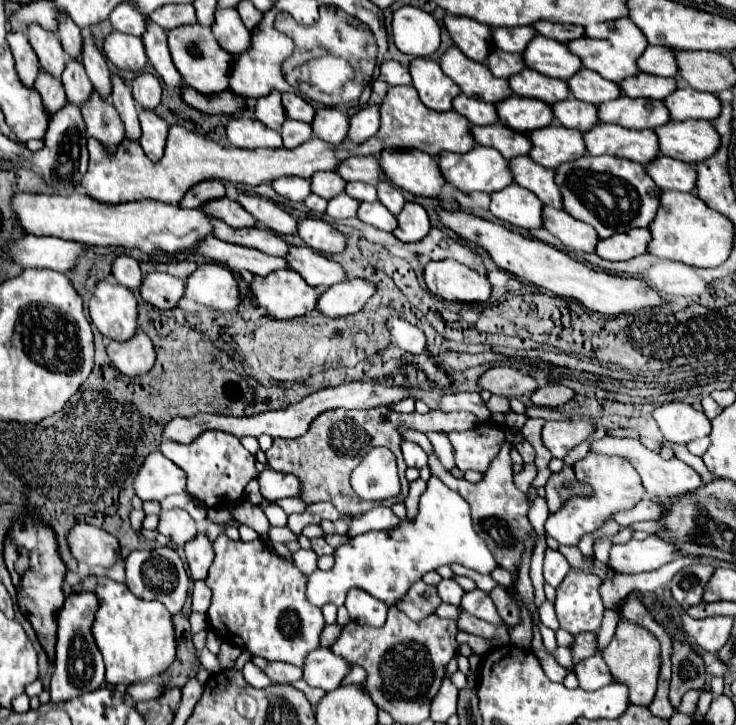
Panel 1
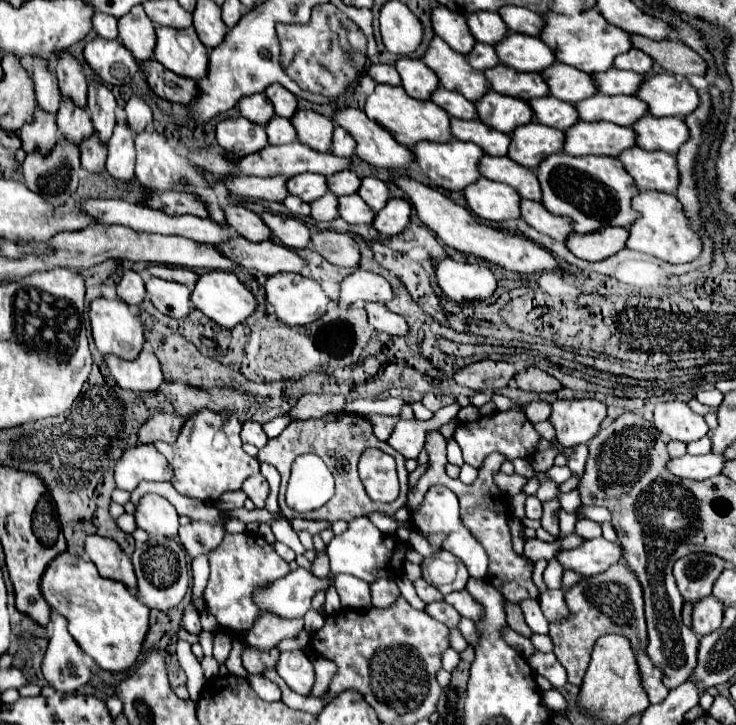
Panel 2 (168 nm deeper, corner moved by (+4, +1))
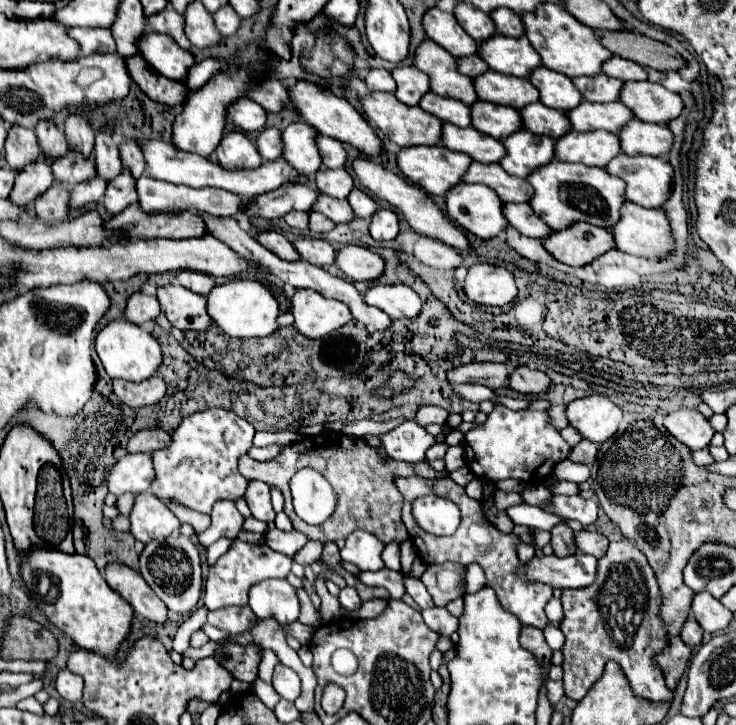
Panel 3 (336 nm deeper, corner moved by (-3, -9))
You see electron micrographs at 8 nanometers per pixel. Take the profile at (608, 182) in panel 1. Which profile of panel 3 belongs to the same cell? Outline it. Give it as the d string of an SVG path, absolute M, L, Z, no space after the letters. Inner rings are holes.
M552 160L552 164L546 164L546 168L538 168L538 172L530 174L528 182L534 186L530 206L534 208L536 216L542 218L556 232L578 222L588 222L610 230L620 220L620 208L626 202L624 180L620 180L618 176L610 176L604 168Z

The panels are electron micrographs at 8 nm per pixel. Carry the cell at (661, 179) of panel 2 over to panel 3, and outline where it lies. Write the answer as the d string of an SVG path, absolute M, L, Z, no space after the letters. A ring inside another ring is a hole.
M618 154L606 170L626 182L626 200L644 208L662 208L672 194L674 170L666 158Z

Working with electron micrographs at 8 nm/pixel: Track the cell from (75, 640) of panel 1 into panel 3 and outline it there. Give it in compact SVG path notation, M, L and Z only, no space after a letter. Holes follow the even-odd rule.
M62 668L56 676L56 690L62 698L66 698L68 702L80 702L82 700L82 688L84 688L84 680L82 676L70 672L68 668Z

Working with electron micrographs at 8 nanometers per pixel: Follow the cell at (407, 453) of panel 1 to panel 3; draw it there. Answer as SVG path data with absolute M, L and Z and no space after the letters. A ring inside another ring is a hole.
M406 420L398 428L384 434L380 440L386 454L402 462L424 462L426 450L436 444L436 438L414 420Z

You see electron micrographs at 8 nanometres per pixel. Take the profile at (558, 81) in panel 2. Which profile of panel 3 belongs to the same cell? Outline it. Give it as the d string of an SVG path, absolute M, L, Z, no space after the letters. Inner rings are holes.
M536 68L528 80L538 88L540 102L544 106L556 108L556 110L570 110L576 108L584 98L580 90L572 84L572 80L560 72L554 72L550 68Z

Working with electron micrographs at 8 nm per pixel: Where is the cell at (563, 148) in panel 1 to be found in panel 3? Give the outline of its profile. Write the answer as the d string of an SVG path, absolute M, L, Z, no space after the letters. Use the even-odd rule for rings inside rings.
M518 130L504 140L506 156L500 166L518 178L528 178L534 170L554 160L554 140L550 136L538 136L528 130Z

